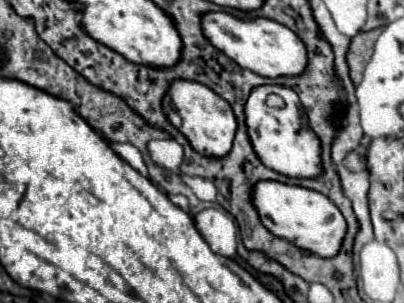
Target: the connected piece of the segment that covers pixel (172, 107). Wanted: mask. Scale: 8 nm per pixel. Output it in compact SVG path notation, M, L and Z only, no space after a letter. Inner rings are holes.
M174 79L162 99L162 109L168 121L190 141L192 149L206 155L206 157L222 157L230 151L232 139L236 133L236 117L230 105L218 97L210 87L188 81L188 79Z

